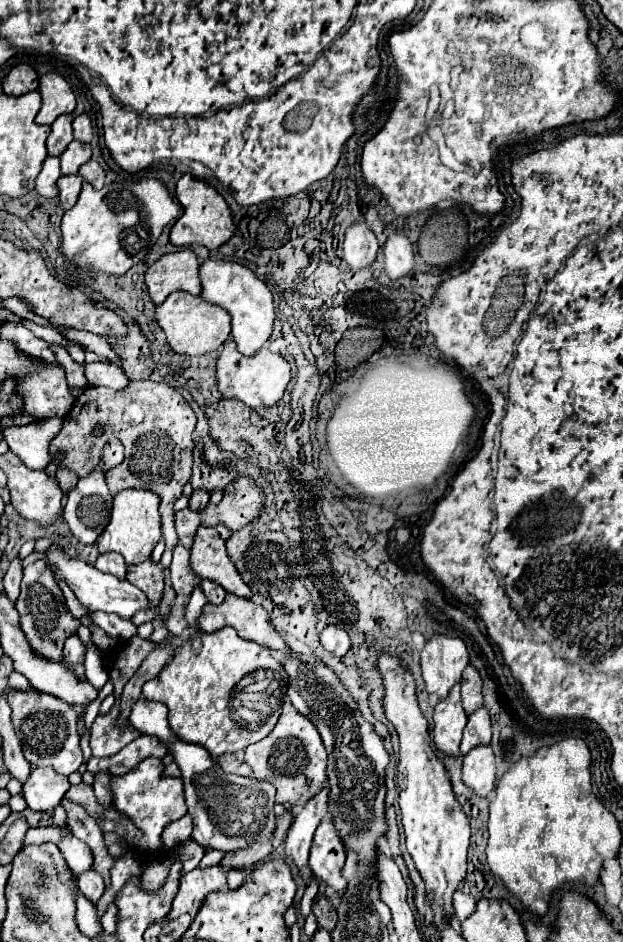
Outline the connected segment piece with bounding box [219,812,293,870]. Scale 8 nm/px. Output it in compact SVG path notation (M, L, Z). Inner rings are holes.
M285 812L283 818L277 820L277 832L275 832L275 836L273 836L273 840L269 844L255 842L255 844L251 844L249 848L245 848L241 852L227 852L223 856L223 860L219 862L219 866L225 868L225 870L251 870L251 868L255 868L255 864L263 862L271 852L275 852L275 848L279 844L283 844L285 830L289 828L291 818L293 816L289 812Z

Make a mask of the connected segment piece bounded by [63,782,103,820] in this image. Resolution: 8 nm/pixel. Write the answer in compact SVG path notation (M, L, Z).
M81 782L81 784L77 784L77 786L71 786L71 788L67 790L67 794L65 794L63 800L69 800L69 802L75 802L75 804L83 806L91 818L97 818L97 820L99 820L99 818L103 816L103 806L97 802L91 784Z

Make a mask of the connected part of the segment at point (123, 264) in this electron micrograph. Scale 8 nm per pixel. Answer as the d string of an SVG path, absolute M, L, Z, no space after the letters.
M77 174L61 176L57 180L59 206L63 210L71 208L63 214L61 220L61 250L67 262L87 270L89 274L121 276L123 270L129 270L139 260L143 260L149 248L157 242L163 226L175 222L181 212L181 206L173 202L167 188L155 178L141 178L137 182L117 182L117 186L109 184L101 190L93 190L93 186L87 182L81 190L81 184L83 180Z

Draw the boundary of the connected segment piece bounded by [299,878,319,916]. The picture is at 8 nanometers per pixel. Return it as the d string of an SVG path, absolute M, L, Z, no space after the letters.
M313 878L313 884L309 884L309 886L307 886L307 890L305 890L305 894L303 894L301 902L299 902L299 912L301 912L301 916L309 916L309 914L311 914L313 898L315 898L317 890L319 890L319 880L317 880L317 878Z

